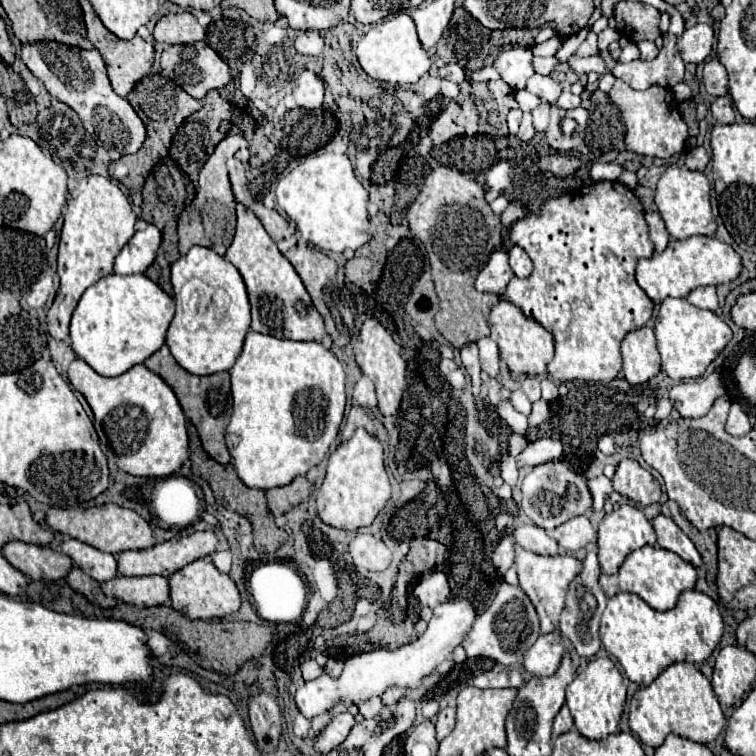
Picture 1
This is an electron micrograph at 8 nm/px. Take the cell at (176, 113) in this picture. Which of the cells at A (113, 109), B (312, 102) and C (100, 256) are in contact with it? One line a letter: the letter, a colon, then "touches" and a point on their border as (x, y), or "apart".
A: touches (144, 125)
B: apart
C: touches (114, 179)

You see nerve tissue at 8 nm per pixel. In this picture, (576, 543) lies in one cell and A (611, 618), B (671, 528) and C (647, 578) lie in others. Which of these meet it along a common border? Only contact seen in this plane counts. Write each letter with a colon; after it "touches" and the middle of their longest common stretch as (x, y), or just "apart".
A: apart
B: apart
C: apart

